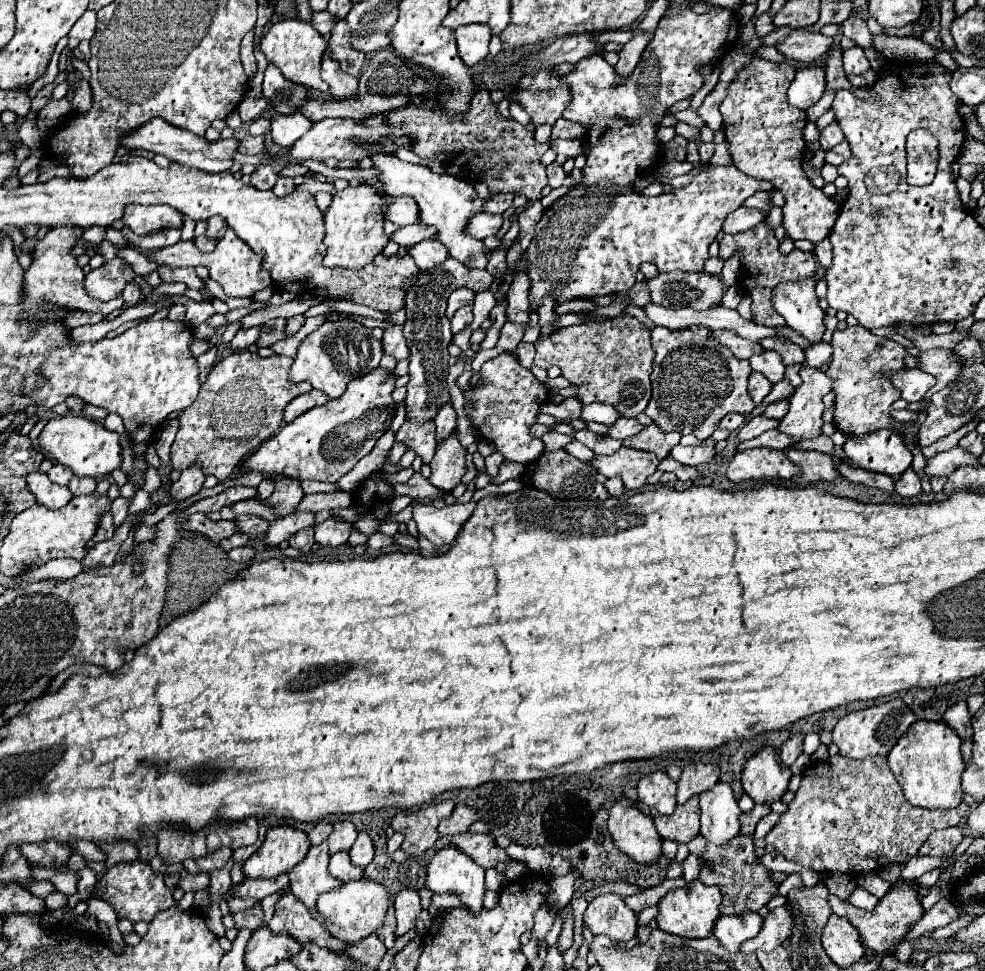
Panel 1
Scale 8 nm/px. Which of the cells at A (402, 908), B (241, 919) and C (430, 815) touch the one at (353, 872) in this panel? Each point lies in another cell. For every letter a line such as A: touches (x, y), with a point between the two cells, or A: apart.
A: apart
B: apart
C: apart

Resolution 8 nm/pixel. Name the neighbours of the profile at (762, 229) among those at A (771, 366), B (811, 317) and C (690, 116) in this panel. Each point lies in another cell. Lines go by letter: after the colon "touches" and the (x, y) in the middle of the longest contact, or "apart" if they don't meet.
A: apart
B: touches (773, 292)
C: apart

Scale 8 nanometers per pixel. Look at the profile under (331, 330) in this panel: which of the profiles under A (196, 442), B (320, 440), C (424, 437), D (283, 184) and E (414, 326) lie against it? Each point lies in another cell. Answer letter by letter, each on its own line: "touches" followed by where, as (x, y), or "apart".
A: touches (299, 382)
B: touches (350, 381)
C: apart
D: apart
E: apart

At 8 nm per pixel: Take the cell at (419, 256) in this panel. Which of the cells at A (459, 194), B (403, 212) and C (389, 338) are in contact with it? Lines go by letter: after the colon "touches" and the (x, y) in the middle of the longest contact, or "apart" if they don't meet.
A: touches (442, 243)
B: apart
C: apart

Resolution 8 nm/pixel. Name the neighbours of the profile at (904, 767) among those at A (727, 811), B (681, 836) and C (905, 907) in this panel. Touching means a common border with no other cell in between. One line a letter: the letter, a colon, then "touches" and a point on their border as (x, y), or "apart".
A: apart
B: apart
C: apart

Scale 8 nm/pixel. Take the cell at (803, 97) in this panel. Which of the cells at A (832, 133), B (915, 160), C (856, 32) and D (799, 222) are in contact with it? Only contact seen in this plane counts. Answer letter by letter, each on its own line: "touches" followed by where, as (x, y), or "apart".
A: apart
B: apart
C: apart
D: touches (787, 98)

